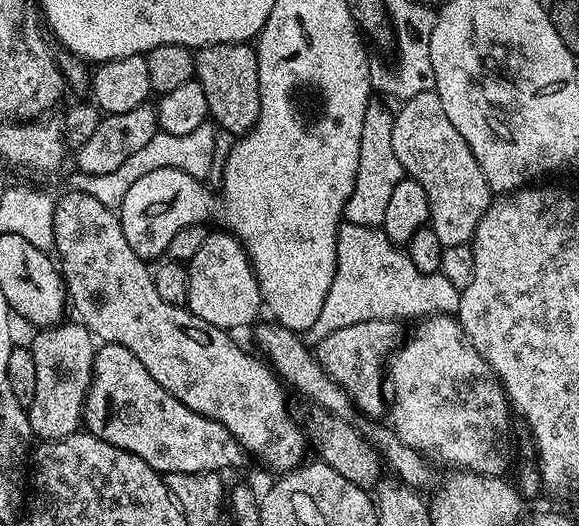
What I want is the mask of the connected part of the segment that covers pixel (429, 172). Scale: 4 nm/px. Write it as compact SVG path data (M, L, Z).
M434 89L407 98L399 106L392 124L392 147L405 173L415 178L428 196L429 229L436 232L443 247L469 243L492 201L490 185L472 156L472 148L448 120Z

